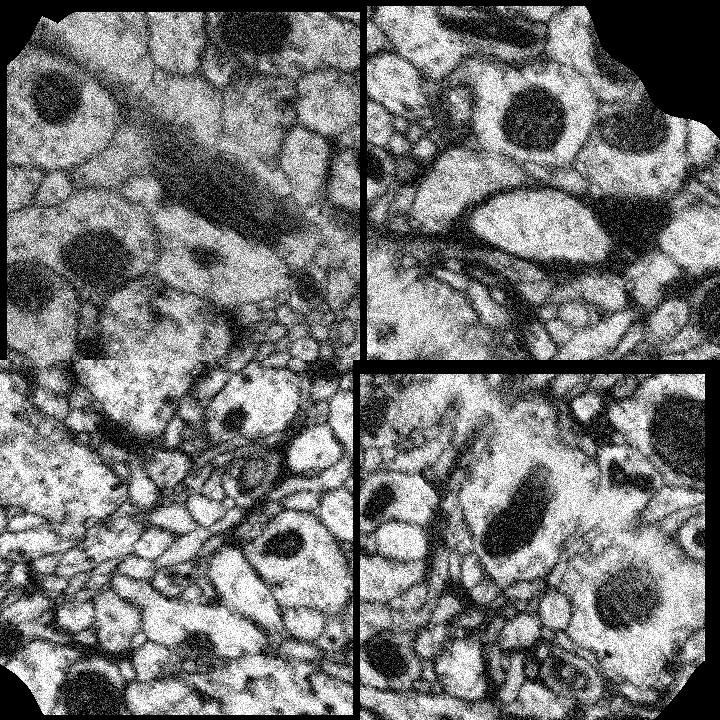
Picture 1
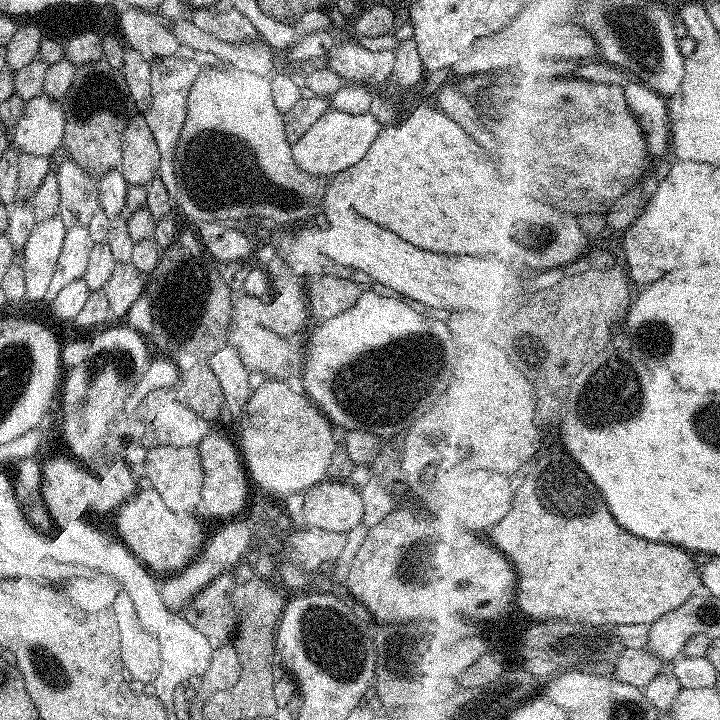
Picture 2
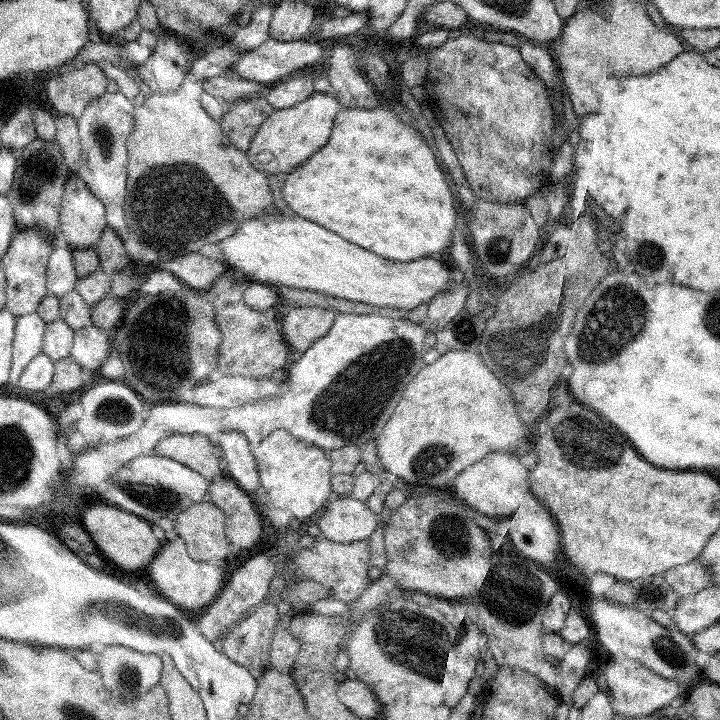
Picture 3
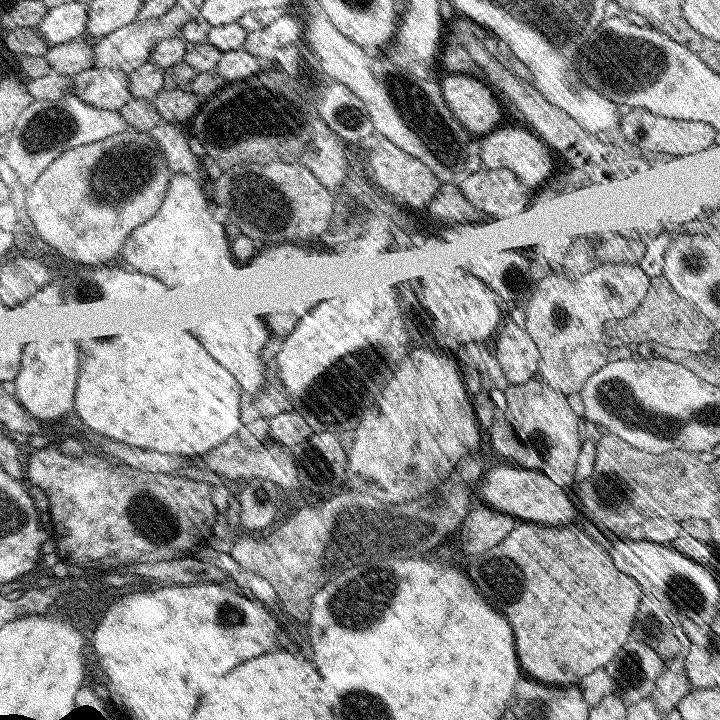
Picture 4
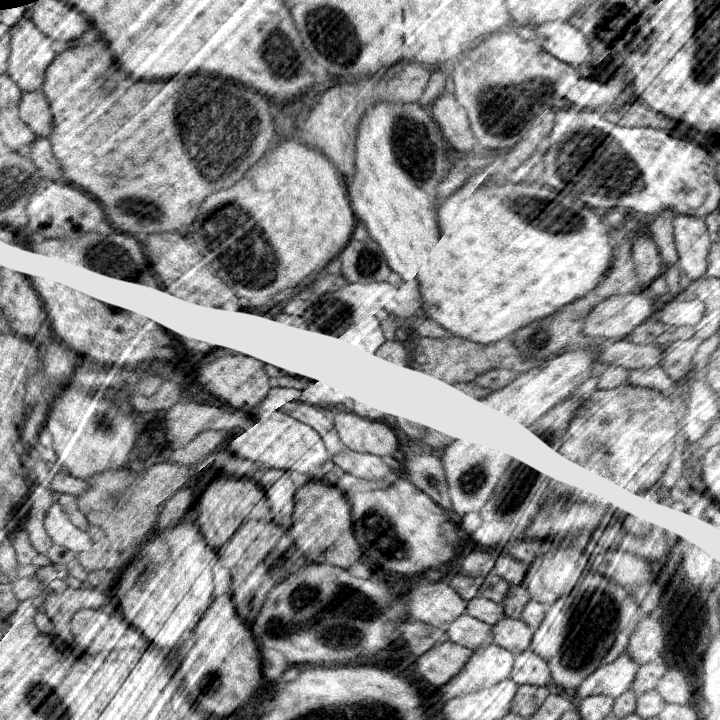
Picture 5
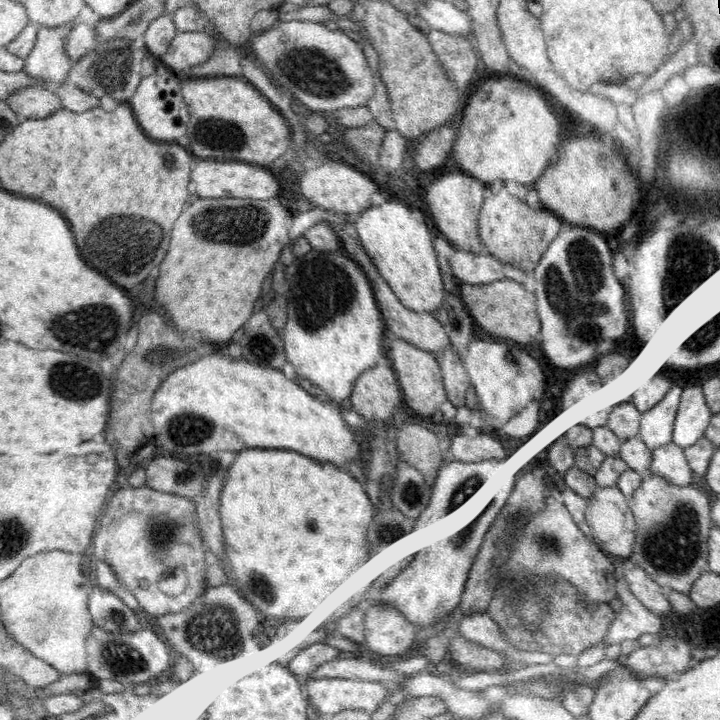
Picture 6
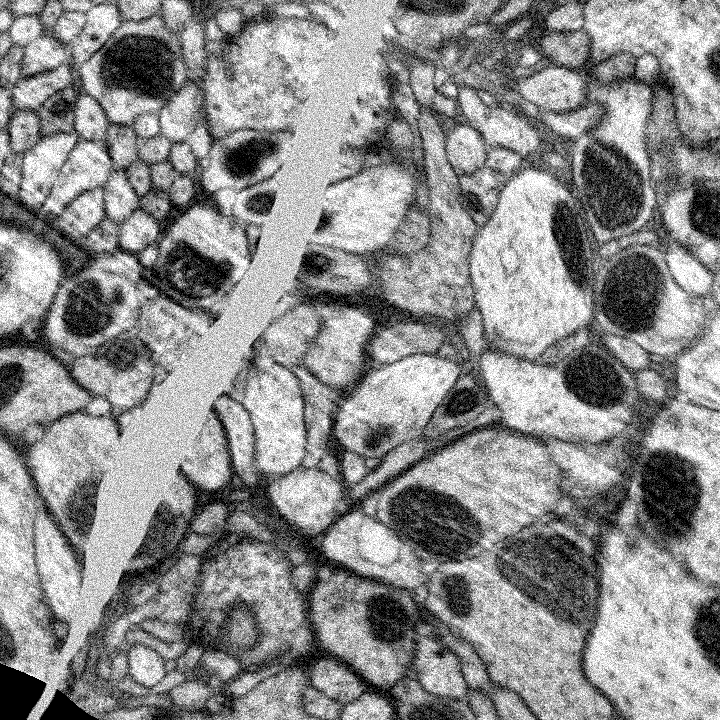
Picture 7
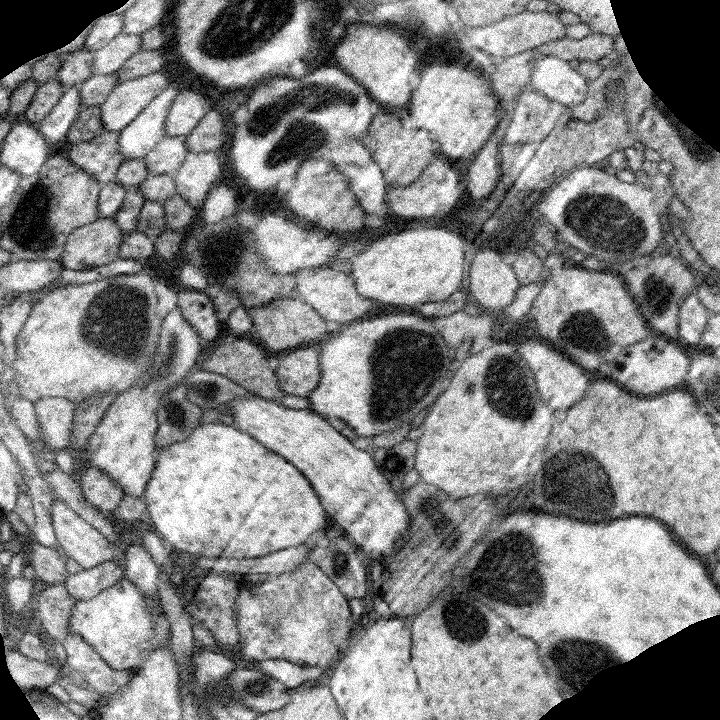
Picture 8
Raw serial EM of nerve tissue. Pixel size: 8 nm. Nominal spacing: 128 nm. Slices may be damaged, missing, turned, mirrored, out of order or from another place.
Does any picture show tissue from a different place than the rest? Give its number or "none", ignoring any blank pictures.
1

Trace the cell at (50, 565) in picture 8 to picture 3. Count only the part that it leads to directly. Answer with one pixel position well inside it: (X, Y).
(293, 20)

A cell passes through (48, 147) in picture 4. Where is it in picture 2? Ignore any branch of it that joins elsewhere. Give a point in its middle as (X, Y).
(170, 82)

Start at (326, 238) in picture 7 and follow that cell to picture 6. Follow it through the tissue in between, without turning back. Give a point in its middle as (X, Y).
(462, 490)

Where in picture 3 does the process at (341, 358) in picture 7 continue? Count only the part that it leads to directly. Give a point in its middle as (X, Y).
(250, 343)

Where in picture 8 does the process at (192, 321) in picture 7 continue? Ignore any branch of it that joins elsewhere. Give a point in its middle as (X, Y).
(320, 194)

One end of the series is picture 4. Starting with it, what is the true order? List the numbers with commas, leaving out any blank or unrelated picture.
4, 3, 2, 8, 6, 5, 7

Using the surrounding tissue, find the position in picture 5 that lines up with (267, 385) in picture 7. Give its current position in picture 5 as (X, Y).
(308, 454)

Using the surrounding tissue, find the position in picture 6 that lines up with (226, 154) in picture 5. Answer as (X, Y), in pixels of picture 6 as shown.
(143, 245)

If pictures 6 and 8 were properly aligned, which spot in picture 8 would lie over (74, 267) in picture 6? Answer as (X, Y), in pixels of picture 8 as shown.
(592, 545)

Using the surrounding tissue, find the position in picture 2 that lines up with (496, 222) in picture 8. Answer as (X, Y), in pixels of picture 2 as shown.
(281, 539)

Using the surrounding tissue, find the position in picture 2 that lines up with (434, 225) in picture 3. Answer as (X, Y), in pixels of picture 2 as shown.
(468, 225)

